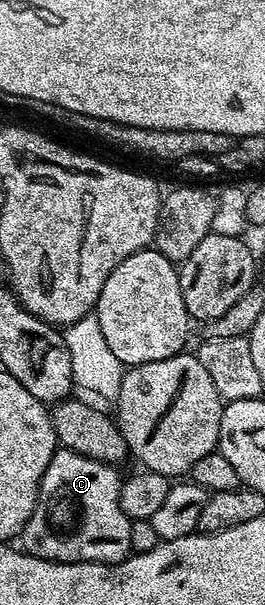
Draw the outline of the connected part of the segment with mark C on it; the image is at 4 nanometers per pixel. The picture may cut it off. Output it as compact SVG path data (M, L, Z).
M56 451L39 483L37 506L21 533L22 551L42 560L55 560L58 564L117 564L132 555L129 530L132 520L119 508L121 477L118 467L90 460L76 452Z

